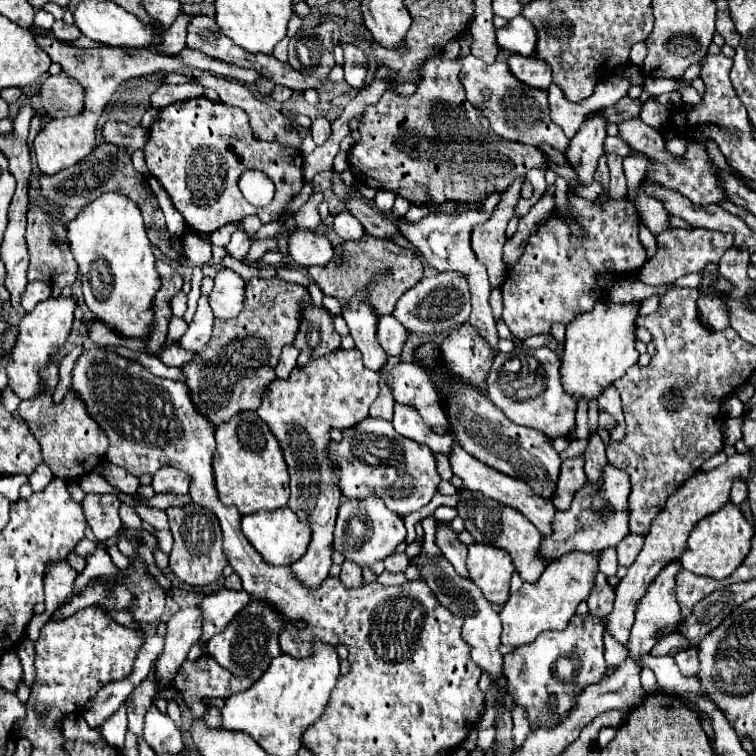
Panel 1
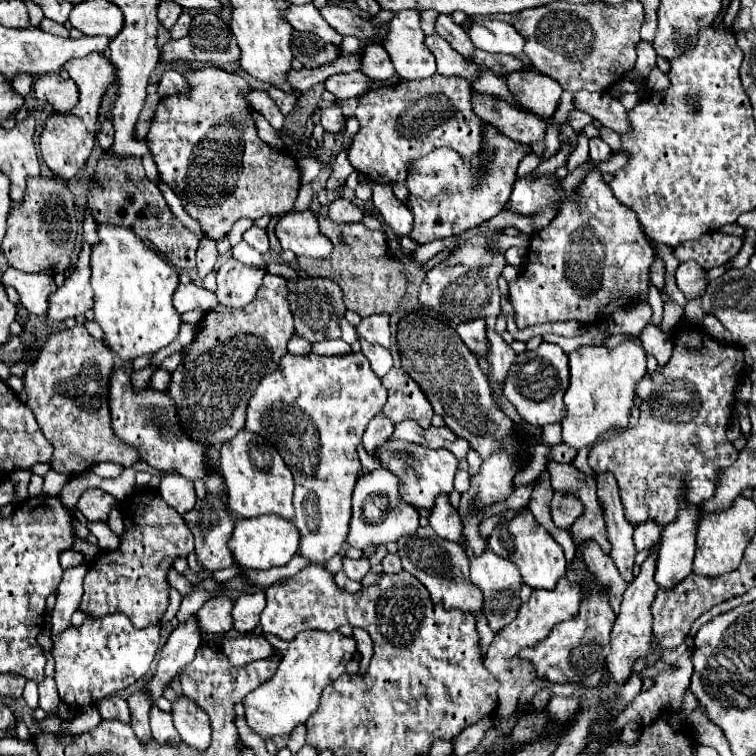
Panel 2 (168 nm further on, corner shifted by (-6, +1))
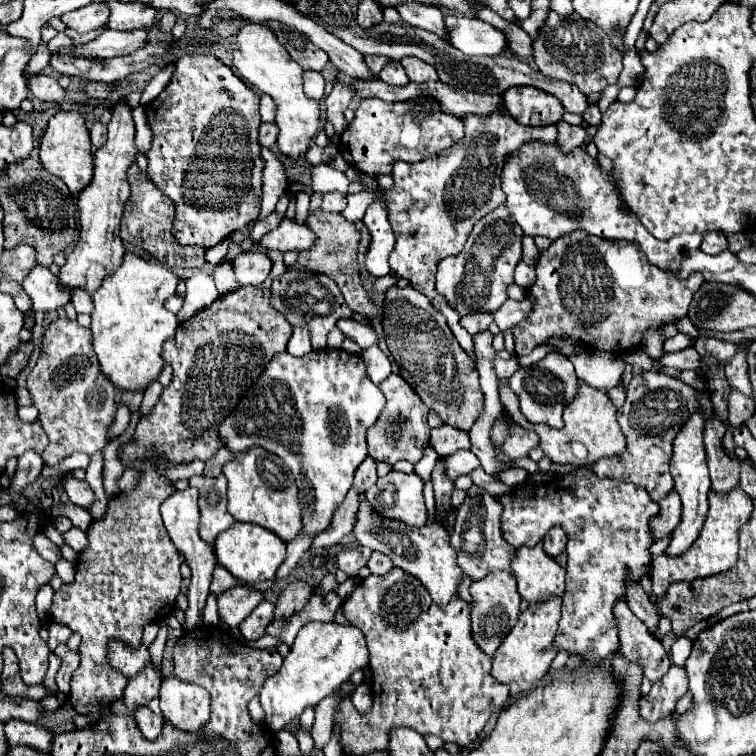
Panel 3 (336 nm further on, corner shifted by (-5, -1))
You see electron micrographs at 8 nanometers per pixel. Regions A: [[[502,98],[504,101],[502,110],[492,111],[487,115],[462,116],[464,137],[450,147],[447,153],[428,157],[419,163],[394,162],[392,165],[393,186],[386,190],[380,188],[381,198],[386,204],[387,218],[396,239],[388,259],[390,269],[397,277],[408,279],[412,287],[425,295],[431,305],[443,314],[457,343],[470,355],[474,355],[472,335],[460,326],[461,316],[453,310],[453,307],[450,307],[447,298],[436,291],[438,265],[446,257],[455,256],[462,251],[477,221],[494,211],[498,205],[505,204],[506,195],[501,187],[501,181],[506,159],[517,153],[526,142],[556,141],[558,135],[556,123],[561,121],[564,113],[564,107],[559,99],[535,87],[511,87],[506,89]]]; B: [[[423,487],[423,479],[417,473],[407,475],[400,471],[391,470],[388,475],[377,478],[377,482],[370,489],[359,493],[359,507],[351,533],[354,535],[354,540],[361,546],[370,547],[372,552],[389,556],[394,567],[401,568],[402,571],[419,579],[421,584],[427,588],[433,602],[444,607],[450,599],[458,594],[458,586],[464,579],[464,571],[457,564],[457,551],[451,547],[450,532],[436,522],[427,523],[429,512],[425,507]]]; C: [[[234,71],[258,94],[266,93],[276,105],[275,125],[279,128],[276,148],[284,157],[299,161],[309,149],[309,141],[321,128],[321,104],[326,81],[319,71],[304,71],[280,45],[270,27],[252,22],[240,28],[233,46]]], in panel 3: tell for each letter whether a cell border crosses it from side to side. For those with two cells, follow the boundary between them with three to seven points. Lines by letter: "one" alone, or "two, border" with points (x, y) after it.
A: two, border (503, 109), (516, 121), (529, 127), (555, 124)
B: two, border (366, 492), (366, 498), (371, 505), (385, 517), (397, 518), (412, 526), (427, 523)
C: two, border (303, 72), (301, 75), (303, 91), (311, 98), (319, 101)

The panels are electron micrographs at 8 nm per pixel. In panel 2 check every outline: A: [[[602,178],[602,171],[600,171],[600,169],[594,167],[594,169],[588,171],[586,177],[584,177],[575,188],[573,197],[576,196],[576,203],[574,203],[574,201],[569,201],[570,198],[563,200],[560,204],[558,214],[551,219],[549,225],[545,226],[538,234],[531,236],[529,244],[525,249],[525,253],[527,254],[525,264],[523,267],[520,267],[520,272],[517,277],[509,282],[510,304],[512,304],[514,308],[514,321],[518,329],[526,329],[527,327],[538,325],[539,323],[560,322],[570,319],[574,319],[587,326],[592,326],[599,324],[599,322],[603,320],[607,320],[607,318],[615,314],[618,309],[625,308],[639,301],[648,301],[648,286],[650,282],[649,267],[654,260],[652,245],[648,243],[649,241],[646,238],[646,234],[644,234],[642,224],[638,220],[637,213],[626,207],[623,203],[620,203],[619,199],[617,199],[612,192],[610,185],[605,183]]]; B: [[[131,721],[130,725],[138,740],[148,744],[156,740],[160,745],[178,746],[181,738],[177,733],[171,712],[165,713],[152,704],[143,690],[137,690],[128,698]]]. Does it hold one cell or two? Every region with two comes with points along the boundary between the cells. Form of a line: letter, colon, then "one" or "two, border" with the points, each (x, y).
A: one
B: two, border (152, 704), (148, 711), (148, 723), (153, 739)

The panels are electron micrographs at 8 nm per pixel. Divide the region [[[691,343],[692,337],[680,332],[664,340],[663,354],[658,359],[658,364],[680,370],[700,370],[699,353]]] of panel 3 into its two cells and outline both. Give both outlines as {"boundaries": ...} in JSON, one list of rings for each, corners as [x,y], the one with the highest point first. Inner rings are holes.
{"boundaries":[[[[677,332],[677,335],[664,340],[663,342],[663,354],[673,353],[680,351],[690,346],[692,343],[692,337],[684,333]]],[[[690,345],[680,351],[662,354],[658,364],[680,370],[700,370],[700,356],[694,346]]]]}

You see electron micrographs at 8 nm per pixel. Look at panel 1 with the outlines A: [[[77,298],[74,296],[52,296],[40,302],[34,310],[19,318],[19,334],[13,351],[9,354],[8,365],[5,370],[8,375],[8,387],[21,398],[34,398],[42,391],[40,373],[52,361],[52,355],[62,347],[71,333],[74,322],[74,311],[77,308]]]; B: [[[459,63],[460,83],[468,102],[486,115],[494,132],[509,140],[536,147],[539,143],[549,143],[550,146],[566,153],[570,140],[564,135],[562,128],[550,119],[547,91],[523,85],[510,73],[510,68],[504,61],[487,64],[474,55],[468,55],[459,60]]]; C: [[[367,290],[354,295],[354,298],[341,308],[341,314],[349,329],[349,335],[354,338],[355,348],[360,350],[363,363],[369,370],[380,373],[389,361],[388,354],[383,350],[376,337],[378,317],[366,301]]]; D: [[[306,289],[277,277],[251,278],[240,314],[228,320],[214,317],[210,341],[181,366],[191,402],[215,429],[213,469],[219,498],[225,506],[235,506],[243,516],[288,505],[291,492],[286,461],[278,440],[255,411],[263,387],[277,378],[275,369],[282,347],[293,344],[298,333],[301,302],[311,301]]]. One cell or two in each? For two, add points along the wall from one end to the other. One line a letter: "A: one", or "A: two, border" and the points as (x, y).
A: one
B: one
C: one
D: two, border (254, 411), (246, 410), (237, 413), (215, 429)

